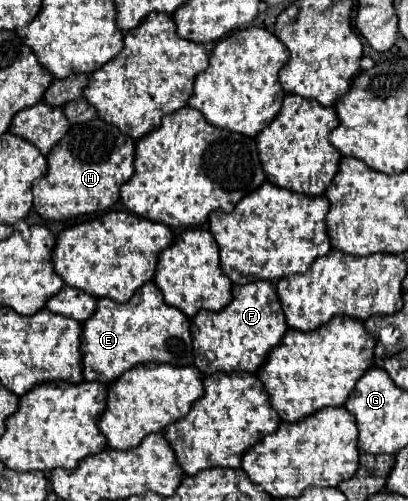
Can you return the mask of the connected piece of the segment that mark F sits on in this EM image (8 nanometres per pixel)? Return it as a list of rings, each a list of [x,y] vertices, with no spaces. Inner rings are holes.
[[[272,282],[236,284],[232,288],[232,302],[226,308],[218,312],[200,310],[191,319],[194,364],[204,376],[214,372],[256,372],[270,348],[282,342],[286,328],[288,324]]]

